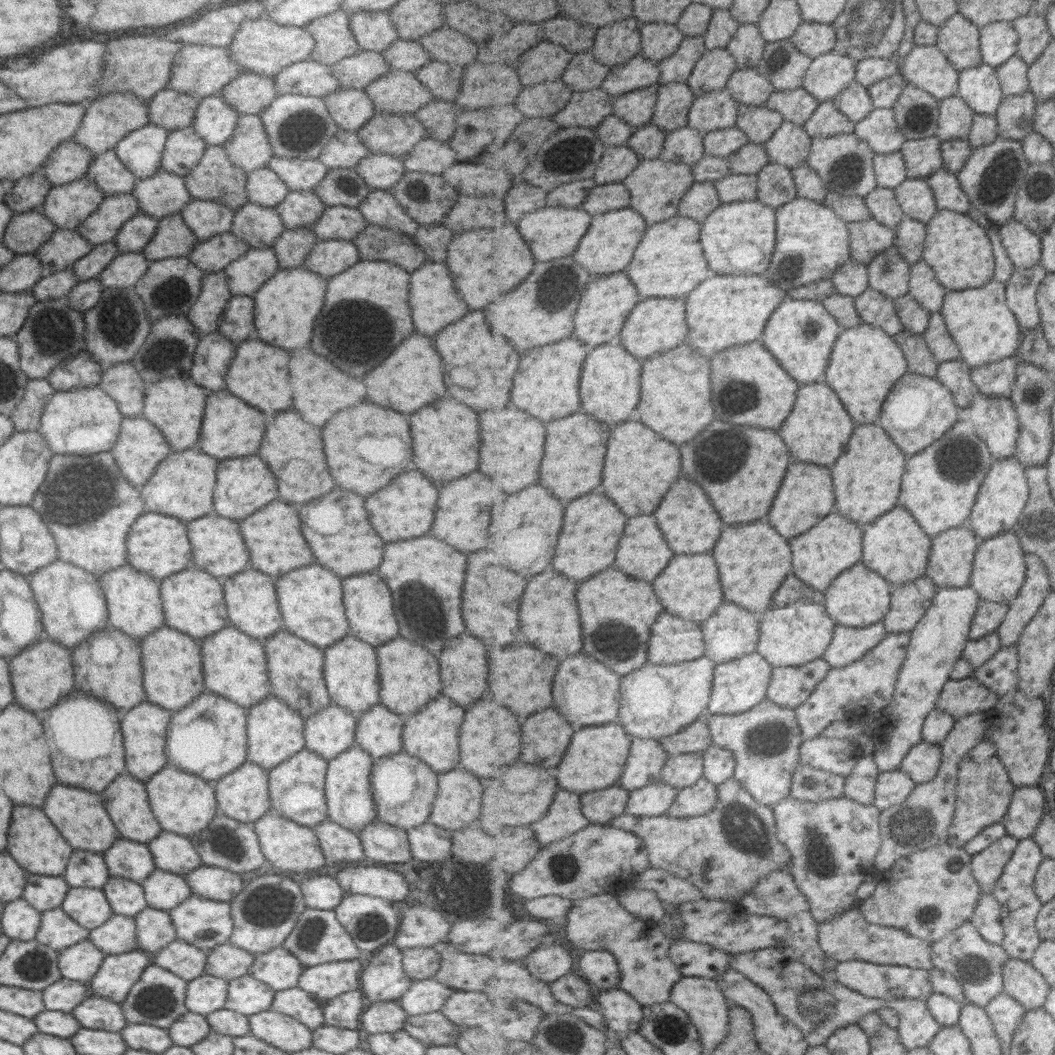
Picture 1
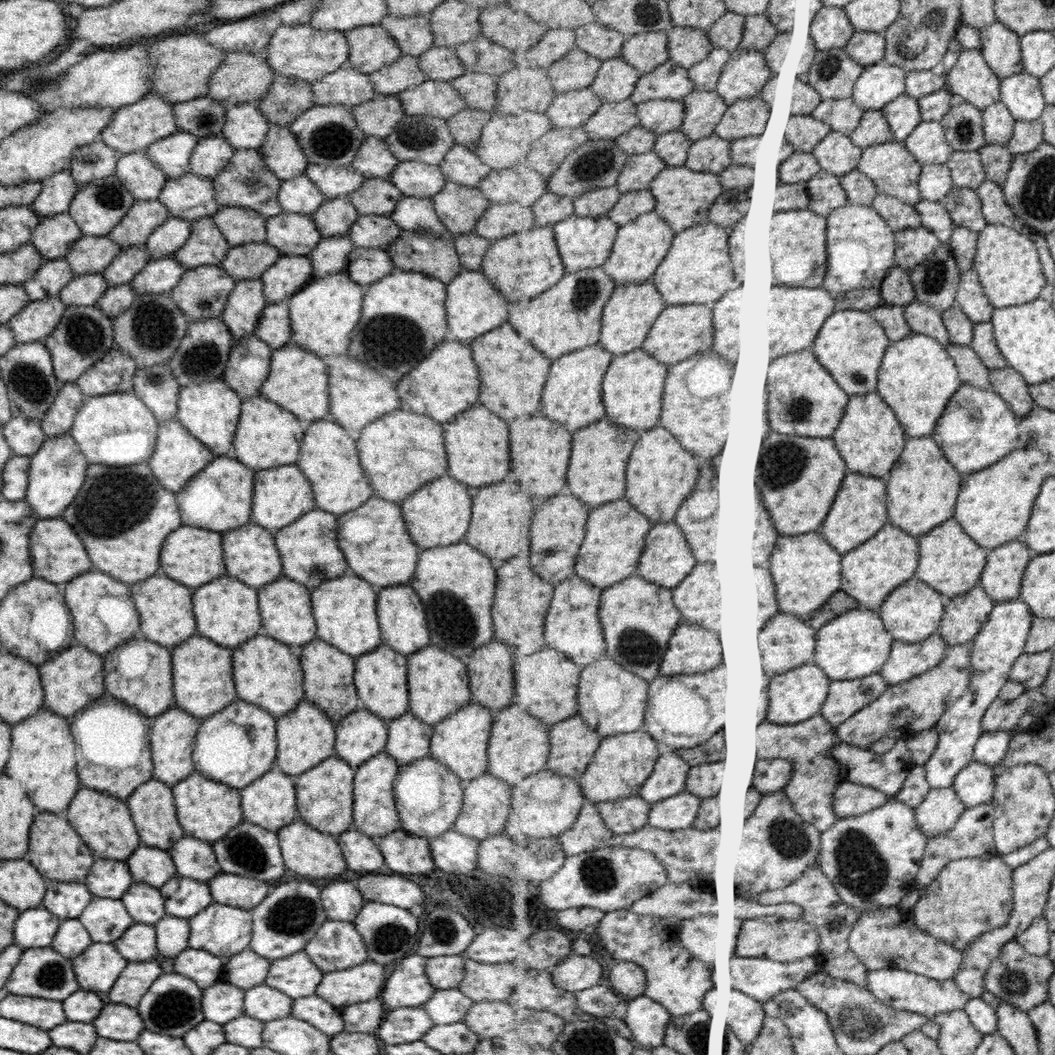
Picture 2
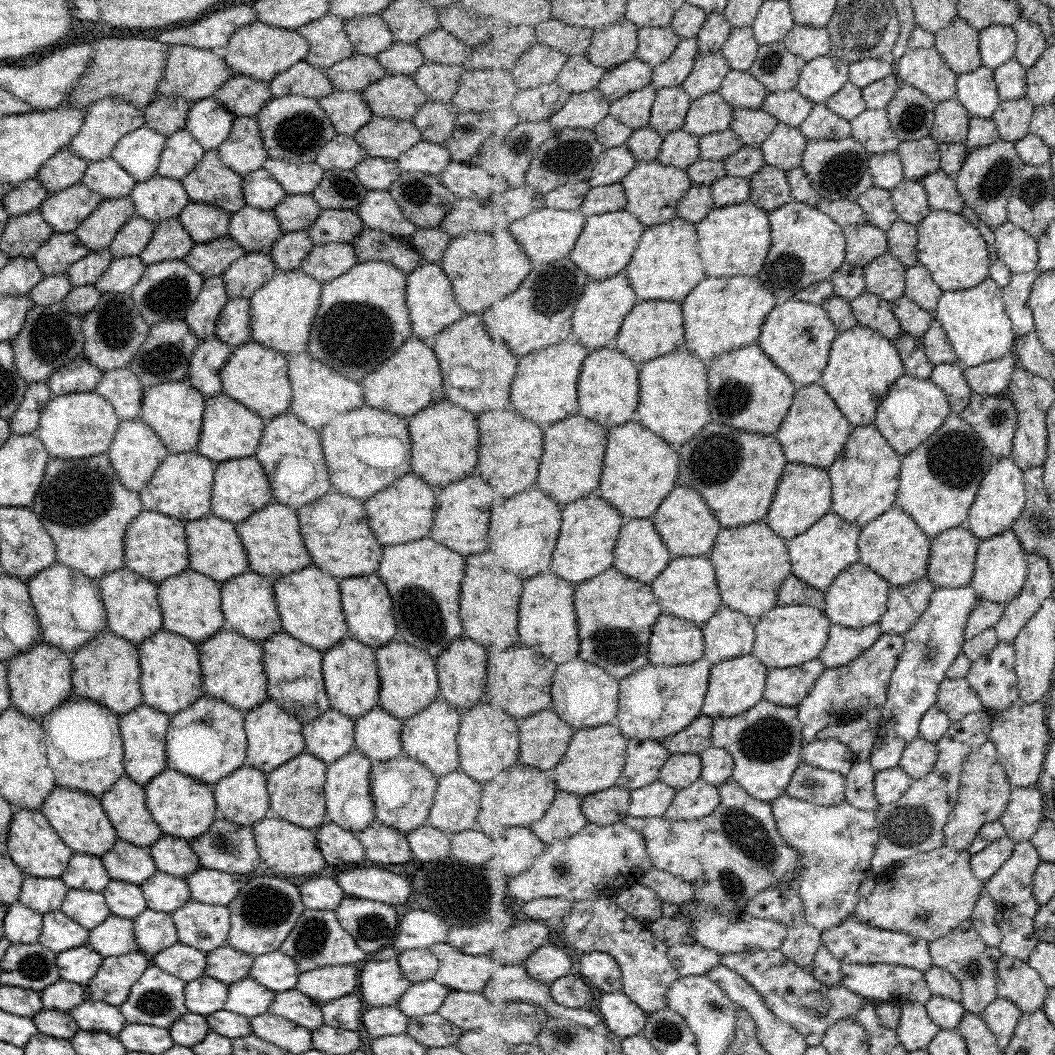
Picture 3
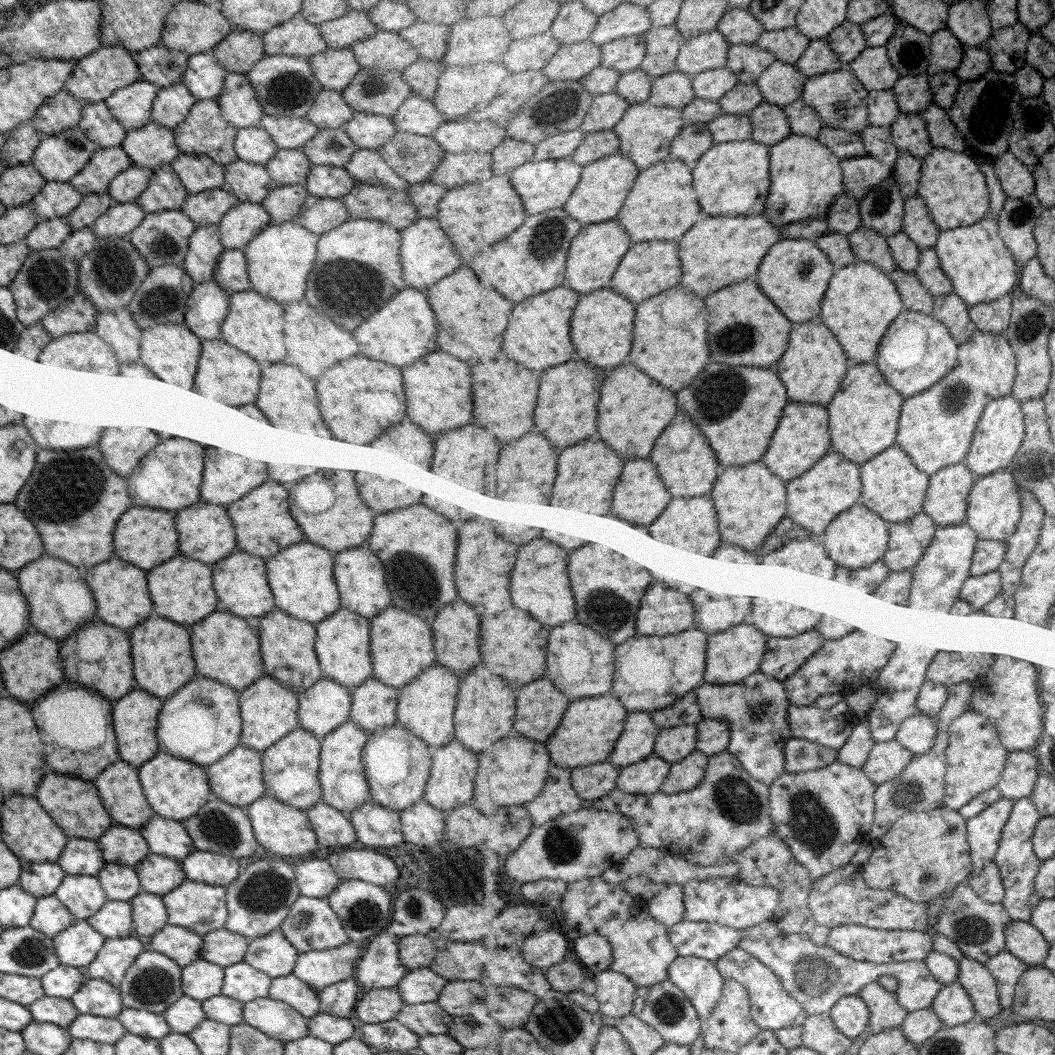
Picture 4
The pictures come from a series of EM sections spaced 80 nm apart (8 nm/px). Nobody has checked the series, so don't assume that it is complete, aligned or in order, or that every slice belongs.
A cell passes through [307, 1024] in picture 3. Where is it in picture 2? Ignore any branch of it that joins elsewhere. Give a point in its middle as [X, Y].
[313, 1011]

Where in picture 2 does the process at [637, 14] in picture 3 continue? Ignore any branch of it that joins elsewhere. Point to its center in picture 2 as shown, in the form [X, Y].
[700, 9]

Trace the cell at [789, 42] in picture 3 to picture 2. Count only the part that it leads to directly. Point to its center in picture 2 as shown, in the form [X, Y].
[869, 49]

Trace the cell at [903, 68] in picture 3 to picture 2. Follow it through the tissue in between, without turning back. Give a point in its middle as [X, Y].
[973, 81]

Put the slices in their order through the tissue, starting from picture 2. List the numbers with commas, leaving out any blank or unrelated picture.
2, 4, 1, 3

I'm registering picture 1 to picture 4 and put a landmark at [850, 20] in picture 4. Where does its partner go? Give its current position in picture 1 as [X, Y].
[864, 81]

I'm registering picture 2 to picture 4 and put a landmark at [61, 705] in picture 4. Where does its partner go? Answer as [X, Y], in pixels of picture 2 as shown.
[98, 723]

